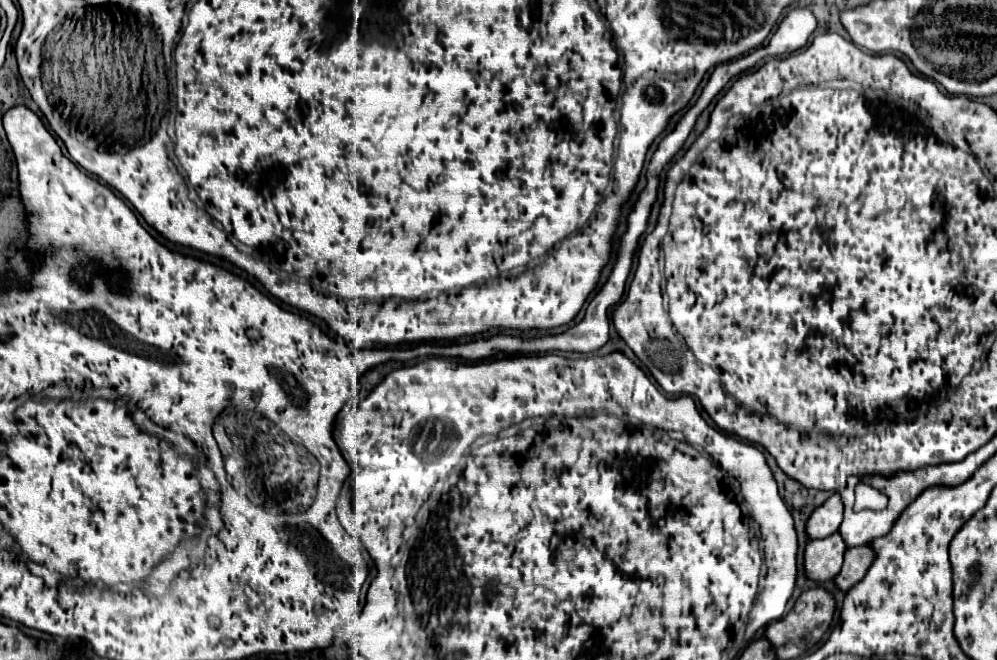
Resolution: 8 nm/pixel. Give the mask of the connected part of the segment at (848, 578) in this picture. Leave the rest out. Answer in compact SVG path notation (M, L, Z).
M872 546L848 548L848 552L844 554L844 566L834 582L838 584L840 590L844 592L850 590L856 582L860 582L860 578L864 578L868 566L872 566L874 560L876 560L876 550L872 550Z

